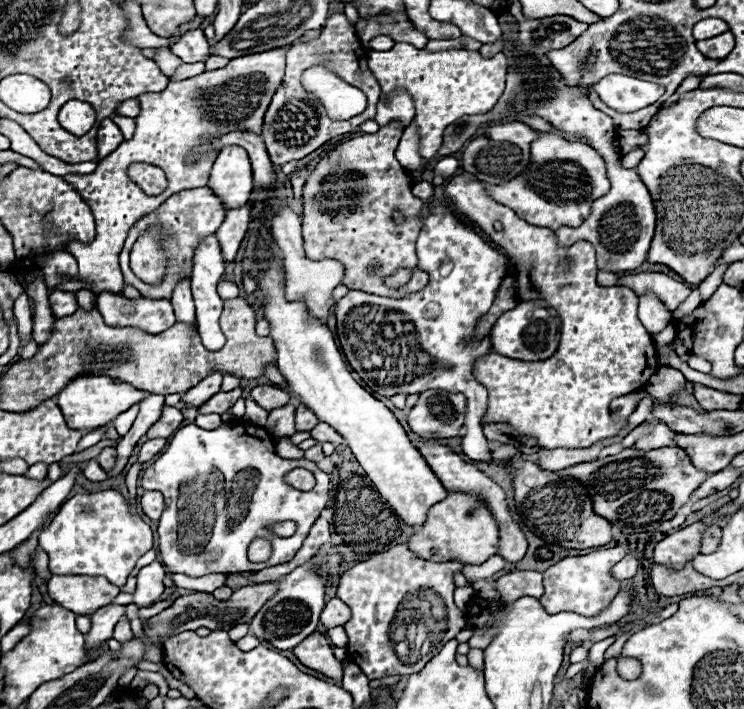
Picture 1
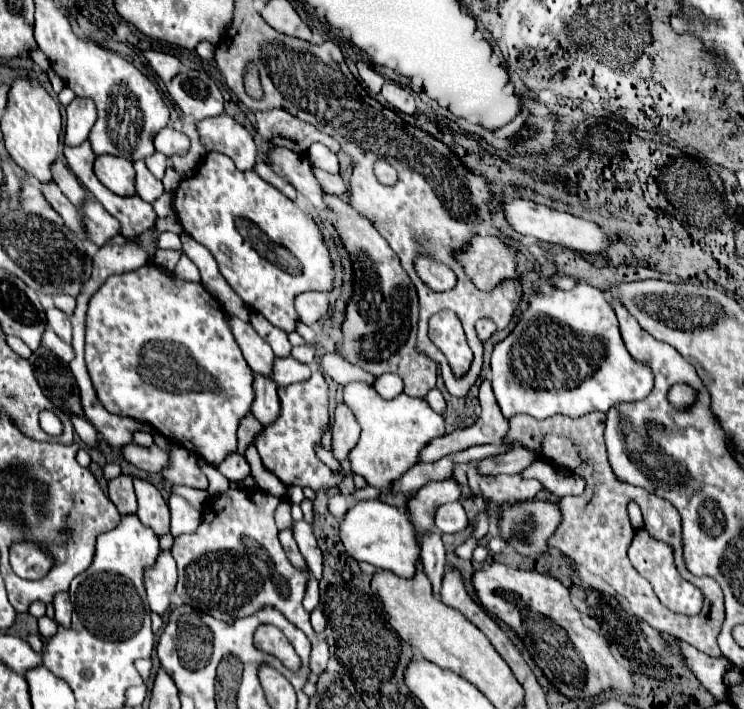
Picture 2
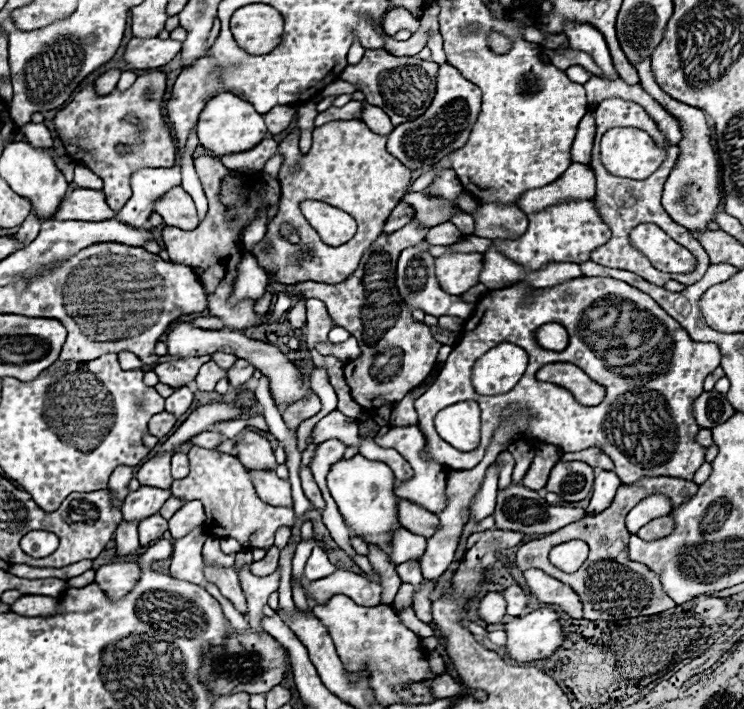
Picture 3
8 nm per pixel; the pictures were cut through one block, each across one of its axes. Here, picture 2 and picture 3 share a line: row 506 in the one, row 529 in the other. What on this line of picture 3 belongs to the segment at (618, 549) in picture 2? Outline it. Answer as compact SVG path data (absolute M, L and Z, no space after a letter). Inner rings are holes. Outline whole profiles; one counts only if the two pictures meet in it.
M668 476L642 478L632 486L620 486L618 492L616 492L616 498L614 498L614 502L608 510L604 510L600 514L586 512L578 522L572 522L572 524L568 524L568 526L540 538L540 540L532 540L532 542L524 544L516 554L516 566L520 570L540 568L540 570L548 572L550 576L556 576L556 580L572 586L578 592L582 604L584 604L584 618L586 620L614 622L614 620L650 616L650 614L670 610L670 608L676 606L676 602L662 590L660 576L656 572L652 572L648 566L628 558L630 532L624 526L624 518L640 500L644 500L652 494L668 496L670 502L672 502L672 508L678 508L680 504L688 502L688 498L692 498L696 492L698 492L698 484L694 484L690 480L668 478ZM668 514L668 516L662 516L662 518L654 518L652 522L648 522L638 536L642 538L648 538L648 540L658 540L658 538L666 538L668 532L674 530L674 518ZM568 540L584 540L590 546L588 560L574 574L566 574L566 572L558 570L548 560L548 552L554 546L558 546L560 542L568 542ZM620 566L624 566L624 568L620 568Z

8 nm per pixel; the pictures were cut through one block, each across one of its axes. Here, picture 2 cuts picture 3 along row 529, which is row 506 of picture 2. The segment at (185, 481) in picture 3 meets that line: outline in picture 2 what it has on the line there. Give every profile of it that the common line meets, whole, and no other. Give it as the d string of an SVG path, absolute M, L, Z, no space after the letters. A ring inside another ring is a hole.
M230 488L220 496L210 496L198 530L174 538L172 556L178 564L176 594L184 604L218 620L244 618L266 604L276 606L292 624L306 632L312 642L310 668L314 674L322 674L330 652L325 636L312 630L310 614L302 606L308 574L286 560L278 542L274 512L282 500L260 488Z

